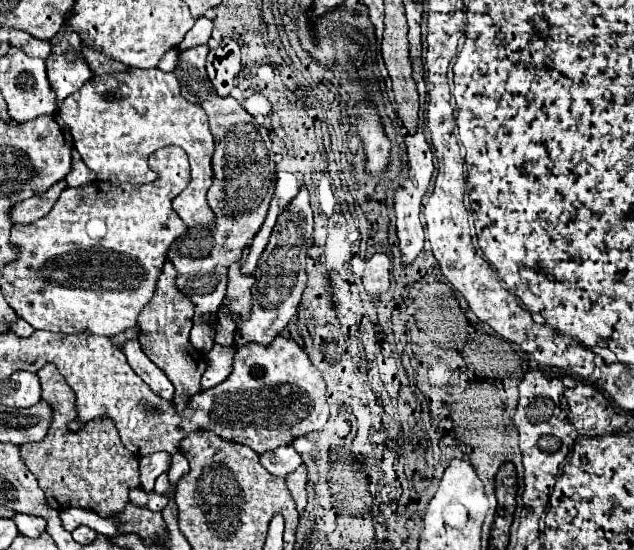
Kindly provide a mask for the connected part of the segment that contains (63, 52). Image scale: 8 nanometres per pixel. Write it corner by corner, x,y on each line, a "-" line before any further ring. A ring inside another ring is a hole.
61,31
51,41
57,51
49,55
47,63
47,79
57,95
57,111
61,109
61,101
81,89
93,73
83,61
81,53
81,39
79,35
61,35

